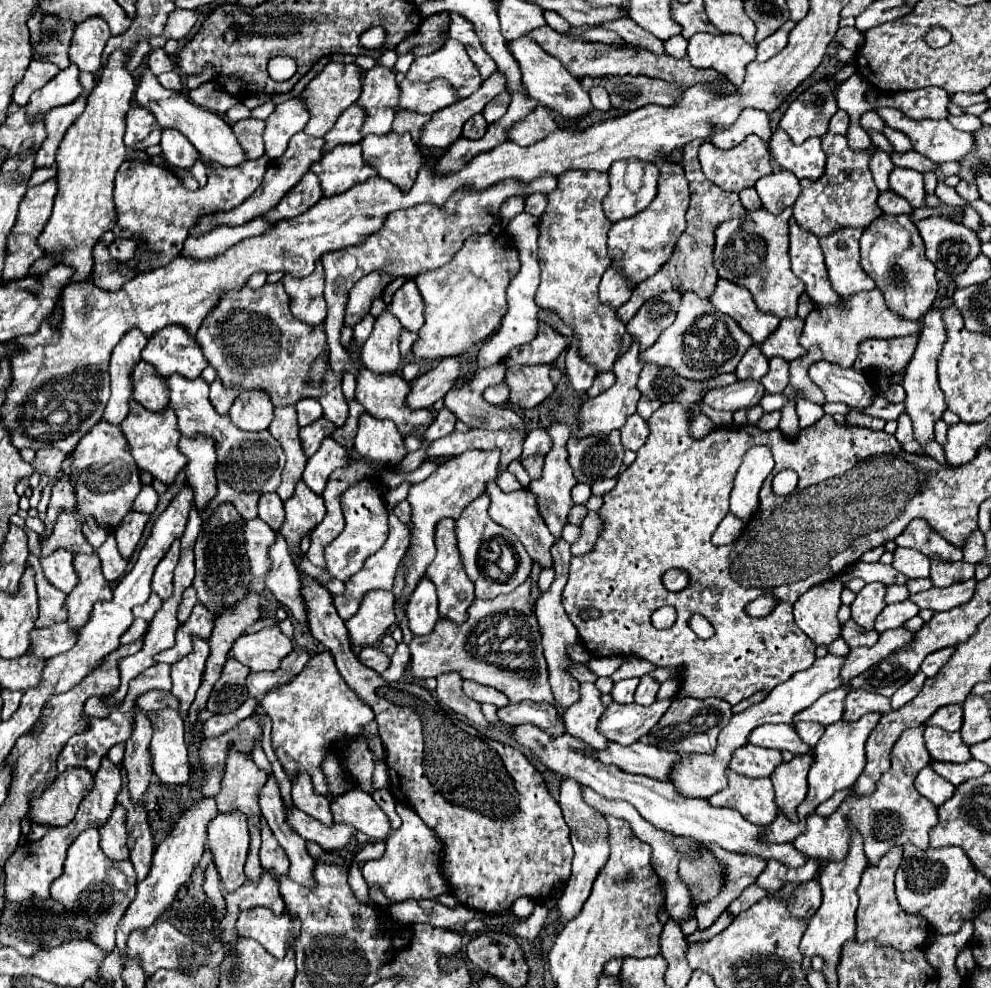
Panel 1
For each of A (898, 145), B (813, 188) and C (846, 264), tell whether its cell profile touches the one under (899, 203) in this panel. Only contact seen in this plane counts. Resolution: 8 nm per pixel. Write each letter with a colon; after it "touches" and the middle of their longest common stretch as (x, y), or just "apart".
A: apart
B: touches (878, 204)
C: apart

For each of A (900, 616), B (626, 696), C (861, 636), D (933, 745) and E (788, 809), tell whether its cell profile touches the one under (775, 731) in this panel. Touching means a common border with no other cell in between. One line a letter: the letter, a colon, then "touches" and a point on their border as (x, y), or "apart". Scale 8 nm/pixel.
A: apart
B: apart
C: apart
D: apart
E: touches (803, 754)

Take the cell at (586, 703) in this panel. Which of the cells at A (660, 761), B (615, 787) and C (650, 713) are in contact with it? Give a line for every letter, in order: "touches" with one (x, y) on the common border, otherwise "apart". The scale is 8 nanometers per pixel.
A: touches (603, 747)
B: touches (579, 739)
C: touches (598, 726)

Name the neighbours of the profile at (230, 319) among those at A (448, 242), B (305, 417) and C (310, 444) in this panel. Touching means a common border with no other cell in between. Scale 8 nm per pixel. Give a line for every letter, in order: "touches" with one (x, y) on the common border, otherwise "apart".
A: touches (327, 340)
B: touches (315, 398)
C: touches (330, 420)

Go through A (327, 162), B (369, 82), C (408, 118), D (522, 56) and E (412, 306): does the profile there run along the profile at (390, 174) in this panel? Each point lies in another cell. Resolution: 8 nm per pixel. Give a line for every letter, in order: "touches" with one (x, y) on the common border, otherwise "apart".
A: touches (366, 160)
B: touches (377, 134)
C: touches (405, 133)
D: apart
E: apart

